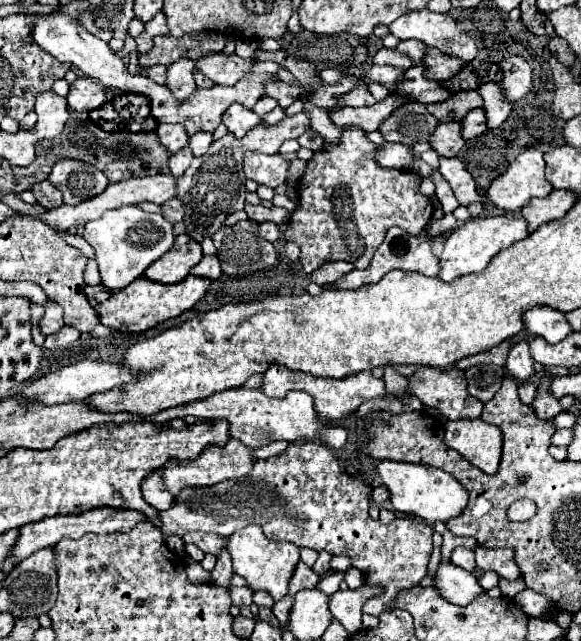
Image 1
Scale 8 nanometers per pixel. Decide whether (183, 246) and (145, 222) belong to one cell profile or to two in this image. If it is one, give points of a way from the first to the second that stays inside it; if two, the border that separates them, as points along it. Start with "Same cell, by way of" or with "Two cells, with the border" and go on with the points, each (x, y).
Two cells, with the border (143, 276), (144, 271), (151, 264), (154, 264), (156, 259), (162, 257), (163, 252), (168, 251), (172, 247), (176, 238)

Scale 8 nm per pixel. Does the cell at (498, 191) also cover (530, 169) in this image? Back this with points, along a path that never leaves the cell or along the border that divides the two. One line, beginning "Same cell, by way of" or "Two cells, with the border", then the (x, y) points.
Same cell, by way of (498, 190)

